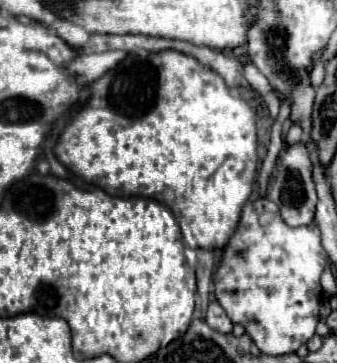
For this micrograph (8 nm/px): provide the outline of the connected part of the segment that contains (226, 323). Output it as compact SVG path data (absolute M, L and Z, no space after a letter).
M212 301L210 307L208 307L208 313L206 313L206 323L220 331L220 333L232 333L232 321L230 317L226 315L226 311L220 307L218 301Z

